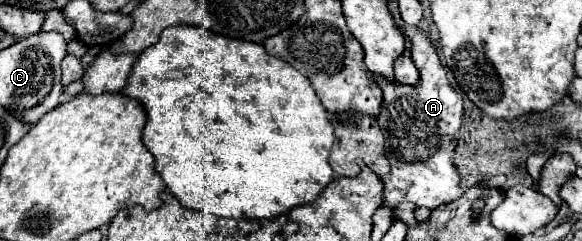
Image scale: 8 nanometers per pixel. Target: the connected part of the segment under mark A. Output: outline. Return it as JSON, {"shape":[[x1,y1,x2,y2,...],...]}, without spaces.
{"shape":[[421,31,411,35,411,43,411,59,421,73,421,81,417,81,417,85,401,85,375,75,375,81,383,91,377,123,385,133,385,155,391,165,391,173,381,175,379,179,385,185,383,201,387,207,409,201,415,203,415,207,435,209,463,195,459,173,453,165,463,115,463,97,453,91,433,43]]}

